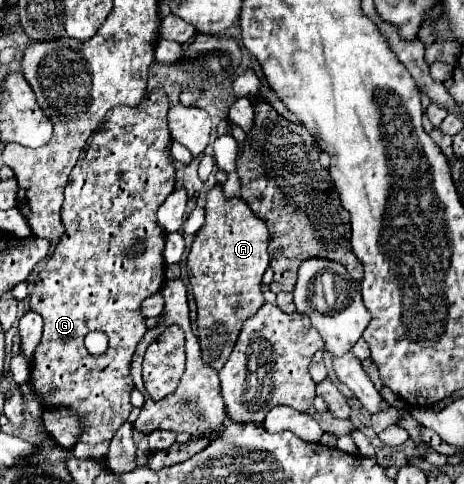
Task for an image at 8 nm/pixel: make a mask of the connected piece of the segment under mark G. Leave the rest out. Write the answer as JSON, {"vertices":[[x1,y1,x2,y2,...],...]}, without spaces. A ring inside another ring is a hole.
{"vertices":[[154,88,138,106,116,106,102,118,66,186,62,206,62,224,66,232,38,274,30,294,30,308,44,318,44,336,34,354,30,382,50,408,72,408,80,412,84,434,74,446,74,456,82,460,102,462,108,456,112,436,128,420,132,410,130,392,134,388,130,360,148,330,146,318,140,312,142,300,160,292,166,280,162,256,166,232,156,222,156,210,164,204,176,182,176,170,168,154,168,108,166,92],[90,330,102,330,108,336,108,350,100,356,92,356,84,346,84,336]]}

